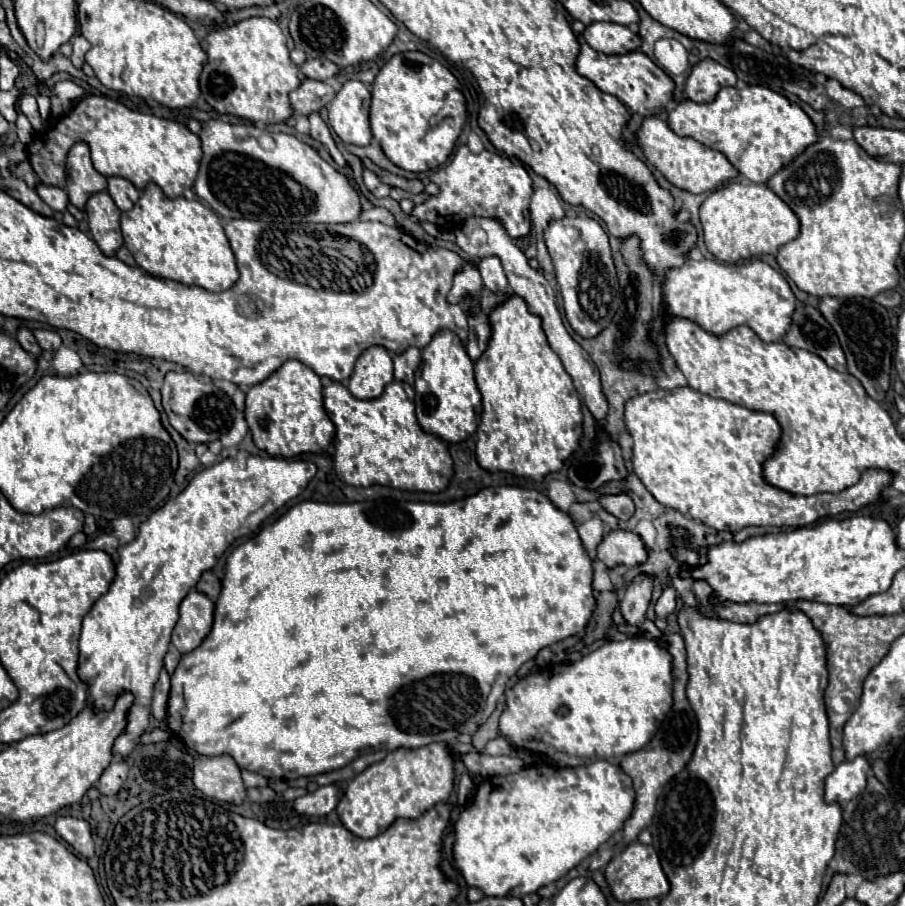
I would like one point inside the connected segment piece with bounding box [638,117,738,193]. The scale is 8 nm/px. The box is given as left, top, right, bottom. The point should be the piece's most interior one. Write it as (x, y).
(690, 165)

